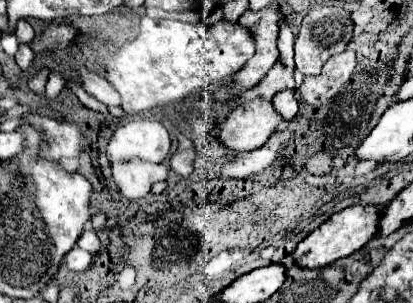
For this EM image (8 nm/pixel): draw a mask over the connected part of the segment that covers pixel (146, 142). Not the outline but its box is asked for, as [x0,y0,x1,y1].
[108,120,170,162]

